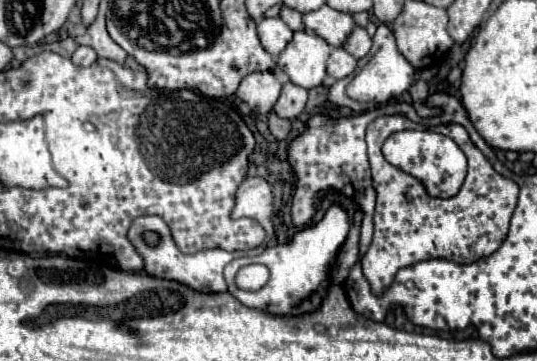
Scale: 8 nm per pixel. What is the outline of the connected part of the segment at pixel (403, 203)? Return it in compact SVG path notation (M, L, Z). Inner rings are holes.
M403 115L377 117L367 127L367 147L369 163L373 171L373 185L377 191L375 209L375 235L369 251L361 257L361 269L371 285L373 295L381 297L399 269L425 259L451 259L457 263L471 263L481 257L491 255L499 249L507 237L509 221L517 205L517 185L511 179L501 177L483 153L471 143L467 131L461 125L438 125L432 131L451 137L467 157L468 169L461 189L449 199L437 199L427 193L423 183L409 173L393 167L383 159L381 145L389 135L406 129L422 130L425 126L411 123Z

